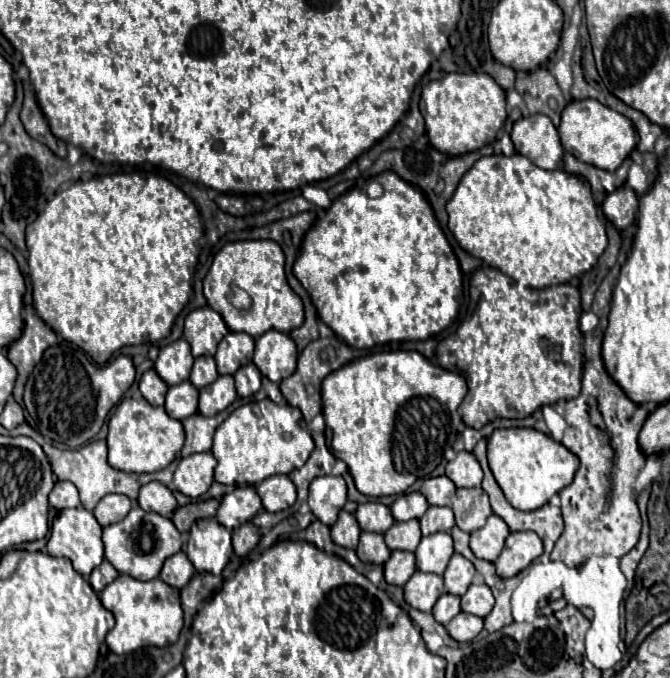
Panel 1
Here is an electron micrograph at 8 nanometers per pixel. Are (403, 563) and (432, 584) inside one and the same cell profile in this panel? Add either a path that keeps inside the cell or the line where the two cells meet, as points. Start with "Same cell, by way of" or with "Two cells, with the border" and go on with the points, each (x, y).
Two cells, with the border (403, 587), (408, 583), (408, 580), (411, 580), (411, 577), (415, 575), (417, 569)

